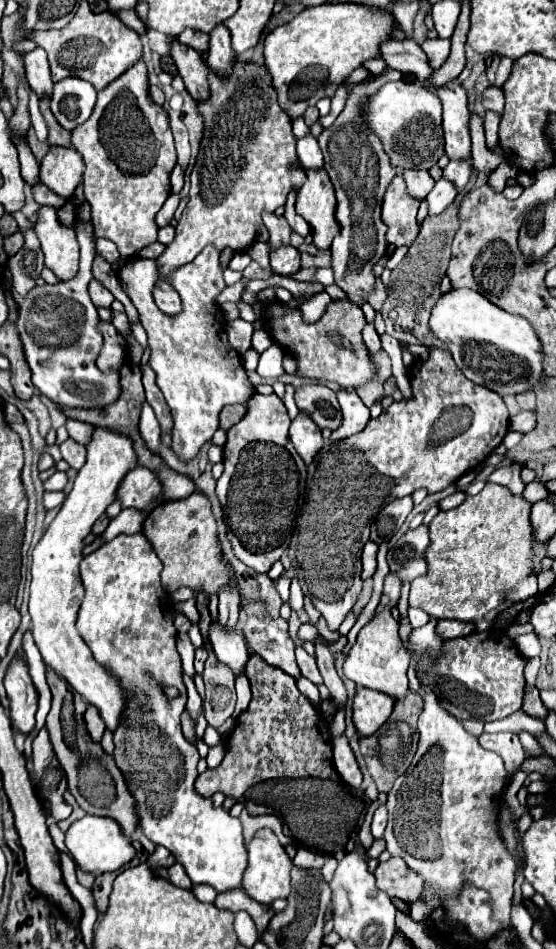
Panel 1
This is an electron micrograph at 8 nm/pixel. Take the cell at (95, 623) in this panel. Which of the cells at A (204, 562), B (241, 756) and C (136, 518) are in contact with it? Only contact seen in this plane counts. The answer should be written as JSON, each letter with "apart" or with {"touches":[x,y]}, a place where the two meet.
{"A":{"touches":[159,559]},"B":{"touches":[197,790]},"C":{"touches":[124,533]}}

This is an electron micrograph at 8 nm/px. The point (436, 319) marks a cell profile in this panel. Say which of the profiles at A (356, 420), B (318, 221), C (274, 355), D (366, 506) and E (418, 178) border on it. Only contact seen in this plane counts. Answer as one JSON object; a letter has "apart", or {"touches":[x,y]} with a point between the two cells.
{"A":"apart","B":"apart","C":"apart","D":{"touches":[468,377]},"E":"apart"}

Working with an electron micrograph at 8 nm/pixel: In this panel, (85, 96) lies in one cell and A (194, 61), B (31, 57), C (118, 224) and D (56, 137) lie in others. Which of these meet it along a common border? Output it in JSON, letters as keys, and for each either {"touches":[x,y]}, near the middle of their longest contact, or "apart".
{"A":"apart","B":{"touches":[52,89]},"C":{"touches":[91,112]},"D":{"touches":[55,117]}}

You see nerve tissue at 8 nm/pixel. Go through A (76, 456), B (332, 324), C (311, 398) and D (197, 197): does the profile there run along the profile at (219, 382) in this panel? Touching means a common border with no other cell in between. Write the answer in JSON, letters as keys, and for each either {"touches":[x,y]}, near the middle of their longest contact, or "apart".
{"A":"apart","B":"apart","C":"apart","D":{"touches":[195,258]}}

